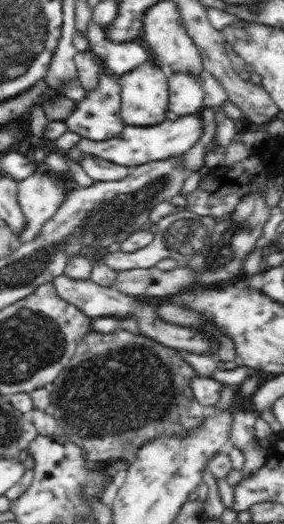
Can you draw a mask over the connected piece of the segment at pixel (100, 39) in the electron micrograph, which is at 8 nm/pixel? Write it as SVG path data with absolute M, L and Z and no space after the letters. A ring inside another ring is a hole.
M95 21L89 23L87 41L96 56L99 56L114 74L127 74L142 62L155 60L142 41L113 43L105 34L104 29L99 28Z

